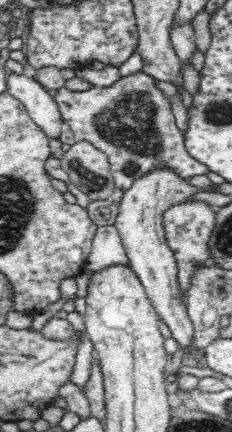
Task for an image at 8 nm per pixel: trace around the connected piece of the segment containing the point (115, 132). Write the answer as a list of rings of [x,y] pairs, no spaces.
[[[142,70],[138,73],[119,77],[119,80],[107,88],[91,88],[84,92],[72,92],[67,88],[59,88],[53,99],[61,112],[64,125],[70,129],[77,141],[86,140],[93,144],[100,152],[108,157],[110,171],[116,188],[127,190],[137,178],[153,172],[155,168],[170,168],[183,180],[189,180],[197,174],[207,174],[208,166],[193,159],[186,150],[184,135],[177,128],[175,116],[169,98],[164,92],[157,89],[156,79]]]

